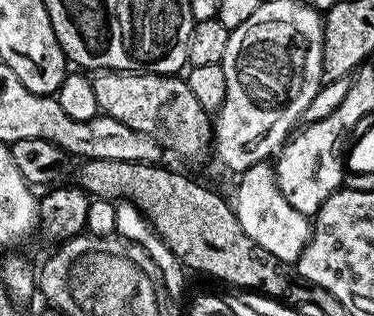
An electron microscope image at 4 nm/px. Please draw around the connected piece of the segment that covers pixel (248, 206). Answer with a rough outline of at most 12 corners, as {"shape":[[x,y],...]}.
{"shape":[[274,165],[242,171],[233,209],[245,236],[298,263],[313,222],[285,200]]}

